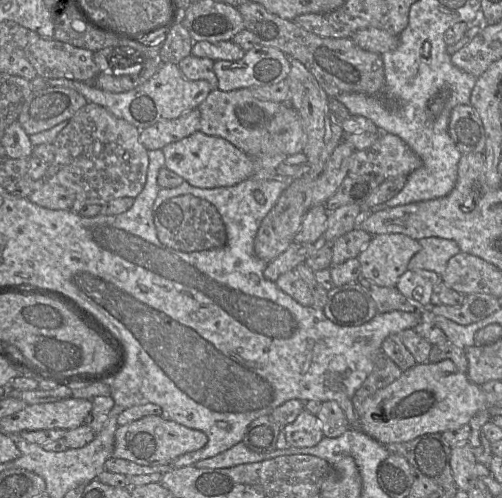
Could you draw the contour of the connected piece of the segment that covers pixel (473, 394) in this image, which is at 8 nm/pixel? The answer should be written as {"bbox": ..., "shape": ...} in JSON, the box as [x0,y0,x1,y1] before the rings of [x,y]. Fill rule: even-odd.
{"bbox":[358,359,486,445],"shape":[[[445,359],[437,363],[425,363],[425,364],[416,364],[414,367],[403,371],[401,376],[396,379],[394,382],[388,386],[377,391],[373,396],[367,398],[361,405],[361,416],[358,418],[358,428],[366,433],[371,438],[375,439],[383,445],[398,443],[398,442],[407,442],[413,440],[421,435],[429,433],[442,433],[447,430],[452,430],[459,428],[463,425],[469,424],[471,418],[481,409],[486,407],[486,396],[481,390],[481,387],[474,384],[470,381],[466,373],[460,372],[455,364],[449,360]]]}

